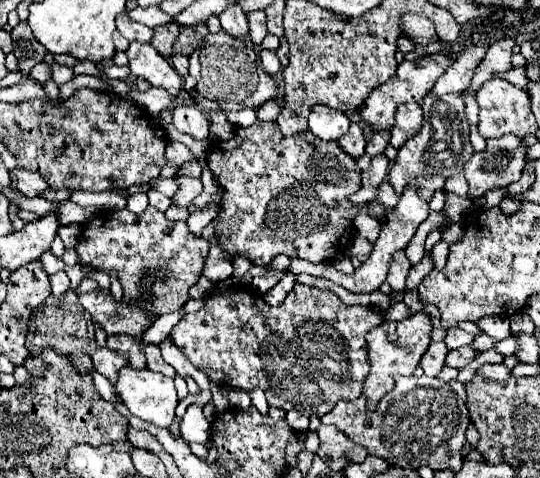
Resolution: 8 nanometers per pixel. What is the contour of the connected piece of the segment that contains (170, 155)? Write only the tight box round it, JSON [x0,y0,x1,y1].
[165,141,207,168]

